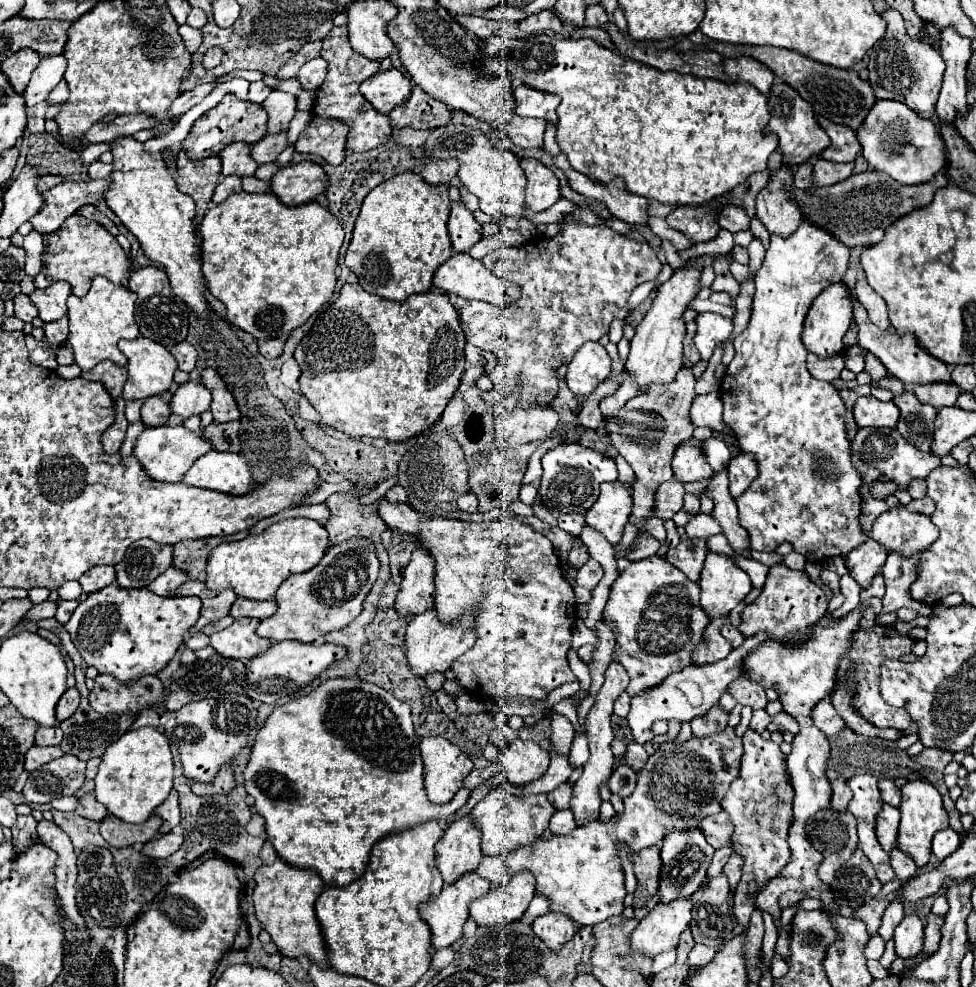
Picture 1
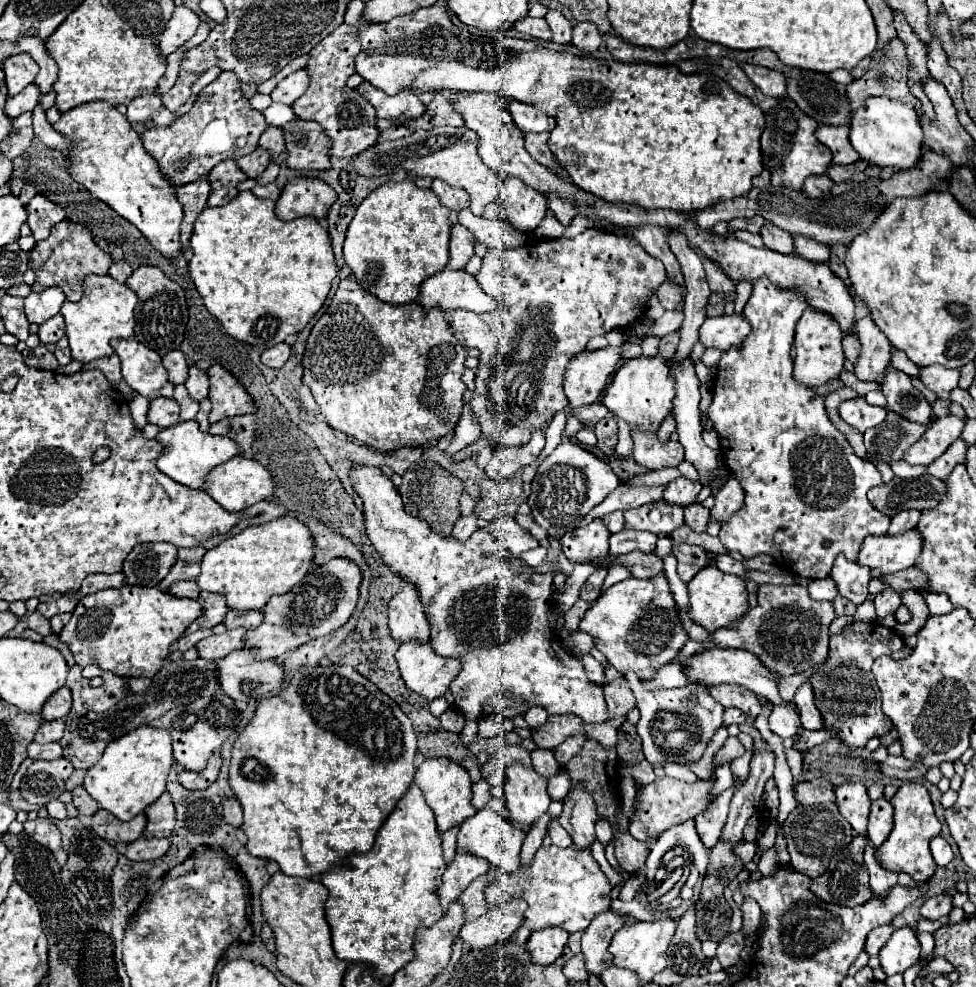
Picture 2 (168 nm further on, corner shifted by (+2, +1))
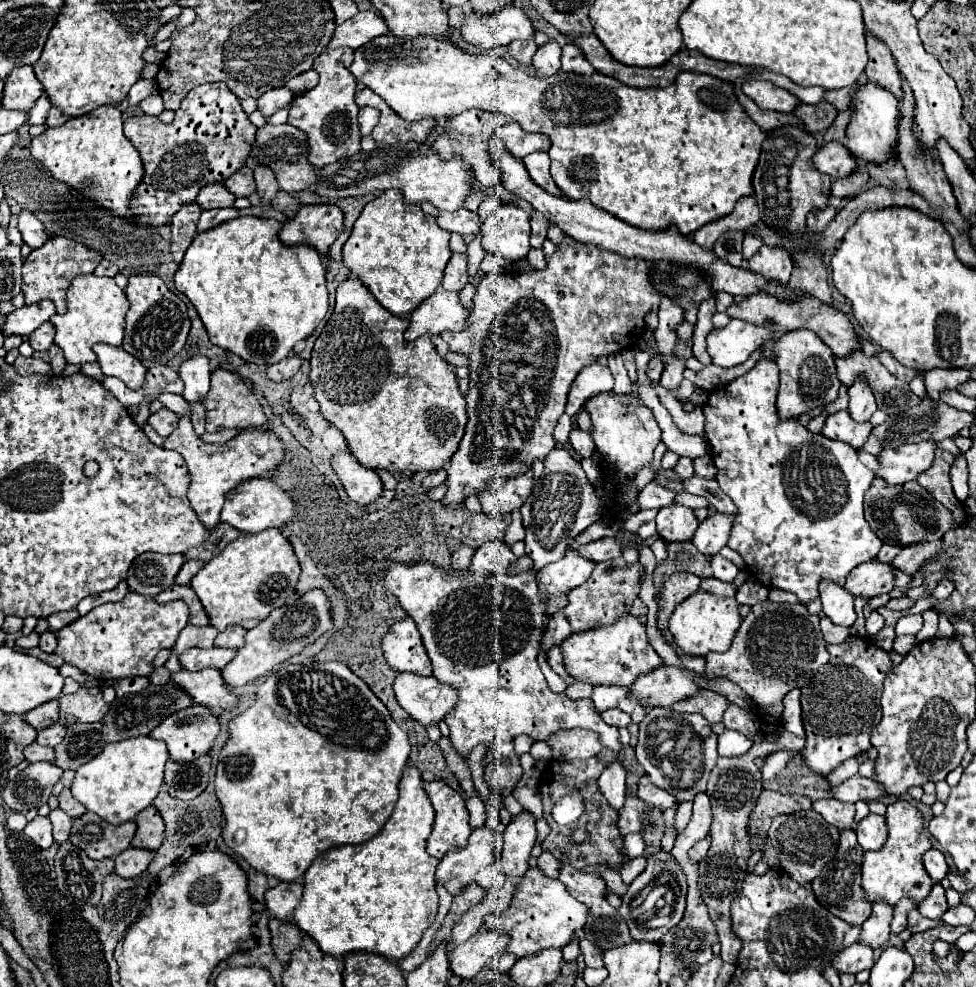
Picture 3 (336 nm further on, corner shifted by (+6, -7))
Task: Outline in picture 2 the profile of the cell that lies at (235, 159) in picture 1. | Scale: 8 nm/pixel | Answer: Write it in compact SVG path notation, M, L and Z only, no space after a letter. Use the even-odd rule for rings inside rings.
M224 160L222 164L214 166L208 174L208 182L212 190L218 190L222 186L238 186L242 180L246 180L244 172L236 166L234 160Z

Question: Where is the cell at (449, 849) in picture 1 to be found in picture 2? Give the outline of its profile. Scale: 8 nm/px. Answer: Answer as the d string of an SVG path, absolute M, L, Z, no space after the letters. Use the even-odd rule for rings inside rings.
M456 852L454 862L446 866L446 872L442 874L442 886L438 890L444 912L454 900L460 898L460 894L472 884L474 878L486 874L488 870L490 870L490 864L486 860L468 856L466 852Z

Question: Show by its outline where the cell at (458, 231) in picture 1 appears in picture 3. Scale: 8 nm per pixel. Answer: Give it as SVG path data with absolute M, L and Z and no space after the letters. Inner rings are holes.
M456 252L456 254L452 254L452 258L444 270L442 288L458 292L464 288L466 280L468 280L468 256Z

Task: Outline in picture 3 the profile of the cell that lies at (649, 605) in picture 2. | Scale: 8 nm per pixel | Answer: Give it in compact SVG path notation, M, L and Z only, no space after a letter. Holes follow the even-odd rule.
M624 614L614 624L600 624L584 632L574 632L562 642L564 666L568 674L586 680L590 684L618 684L632 686L642 672L660 668L664 662L658 652L650 646L646 636L646 624L638 616Z

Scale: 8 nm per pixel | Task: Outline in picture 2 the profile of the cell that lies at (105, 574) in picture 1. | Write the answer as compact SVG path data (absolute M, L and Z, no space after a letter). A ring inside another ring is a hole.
M118 572L118 574L90 574L82 582L80 592L86 596L86 594L94 594L94 592L100 592L106 588L122 588L122 586L124 586L122 572Z

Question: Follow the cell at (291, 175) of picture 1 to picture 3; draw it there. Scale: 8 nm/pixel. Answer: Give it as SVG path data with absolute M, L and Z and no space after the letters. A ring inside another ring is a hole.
M334 204L300 206L296 216L286 220L280 230L284 244L310 244L320 254L328 254L328 246L336 240L344 224L342 210Z

